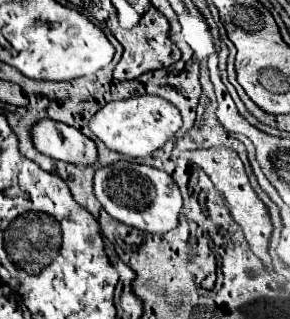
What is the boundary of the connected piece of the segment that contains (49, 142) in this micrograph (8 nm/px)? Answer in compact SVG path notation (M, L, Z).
M45 119L33 127L31 135L35 149L57 161L83 167L97 163L95 143L75 127L53 119Z

